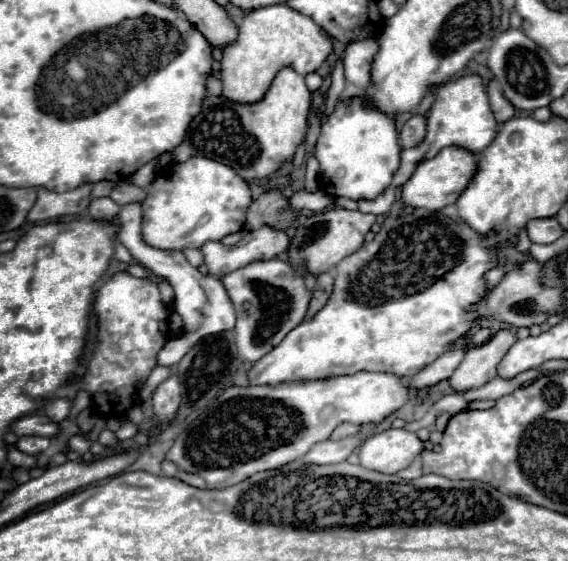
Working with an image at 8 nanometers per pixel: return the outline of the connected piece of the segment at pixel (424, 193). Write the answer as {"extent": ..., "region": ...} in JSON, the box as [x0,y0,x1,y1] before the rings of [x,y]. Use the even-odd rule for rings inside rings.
{"extent":[403,147,475,211],"region":[[[445,147],[441,149],[433,159],[423,161],[417,171],[413,173],[413,177],[403,185],[403,201],[411,207],[423,207],[429,211],[439,211],[451,203],[455,203],[459,199],[459,195],[463,193],[463,189],[467,189],[467,181],[471,181],[471,177],[475,177],[475,153],[467,151],[467,149],[459,149],[459,147]]]}

